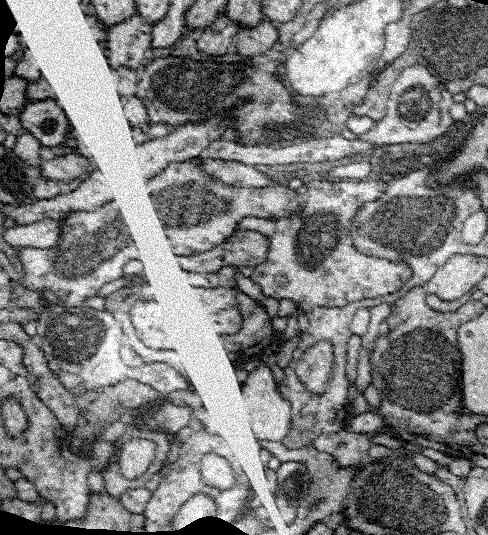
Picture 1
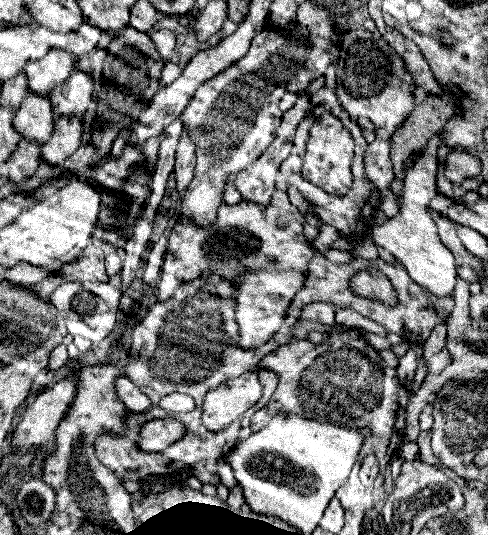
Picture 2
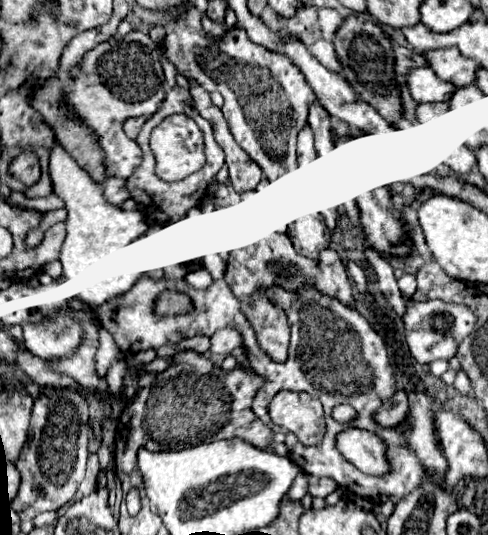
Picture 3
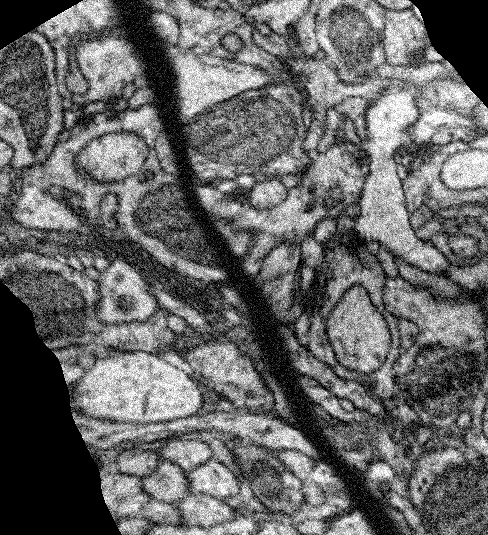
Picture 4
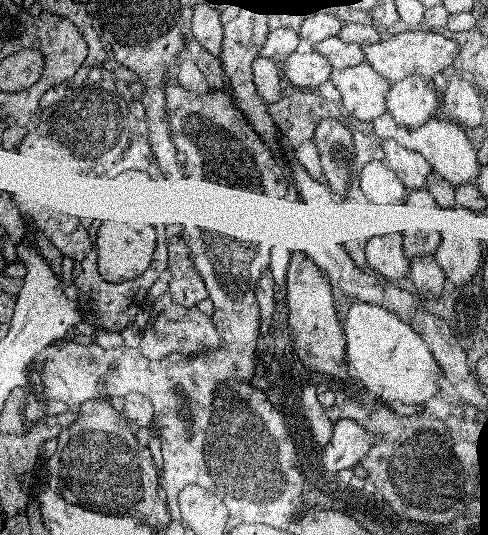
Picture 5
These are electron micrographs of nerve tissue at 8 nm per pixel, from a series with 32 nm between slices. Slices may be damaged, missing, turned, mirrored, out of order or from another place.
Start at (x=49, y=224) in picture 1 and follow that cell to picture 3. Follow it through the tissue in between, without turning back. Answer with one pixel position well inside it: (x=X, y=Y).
(x=216, y=6)

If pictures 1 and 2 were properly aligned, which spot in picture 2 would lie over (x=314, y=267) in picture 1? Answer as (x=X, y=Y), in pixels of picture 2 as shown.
(x=262, y=250)

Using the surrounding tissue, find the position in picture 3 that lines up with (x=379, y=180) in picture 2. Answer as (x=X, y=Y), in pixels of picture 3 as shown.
(x=123, y=173)

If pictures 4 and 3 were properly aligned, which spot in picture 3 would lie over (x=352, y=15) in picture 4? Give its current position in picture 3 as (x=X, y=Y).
(x=49, y=475)

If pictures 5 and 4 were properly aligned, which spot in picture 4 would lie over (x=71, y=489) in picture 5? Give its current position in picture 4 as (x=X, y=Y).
(x=258, y=101)

